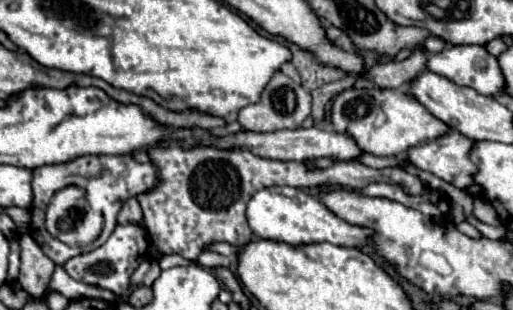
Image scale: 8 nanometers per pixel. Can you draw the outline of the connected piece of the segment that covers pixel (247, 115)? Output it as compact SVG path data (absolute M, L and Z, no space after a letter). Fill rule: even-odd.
M282 71L272 77L272 81L262 91L262 99L254 105L246 105L238 111L238 123L248 131L278 131L278 129L298 129L302 121L310 115L312 97L300 83L286 77Z

